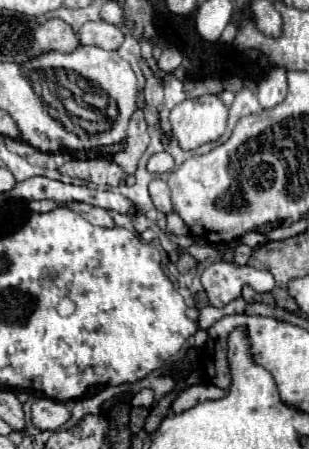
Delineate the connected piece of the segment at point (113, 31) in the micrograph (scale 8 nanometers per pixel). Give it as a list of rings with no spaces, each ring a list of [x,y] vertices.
[[[91,21],[79,29],[79,43],[81,45],[97,45],[101,49],[113,51],[123,43],[123,33],[105,21]]]

